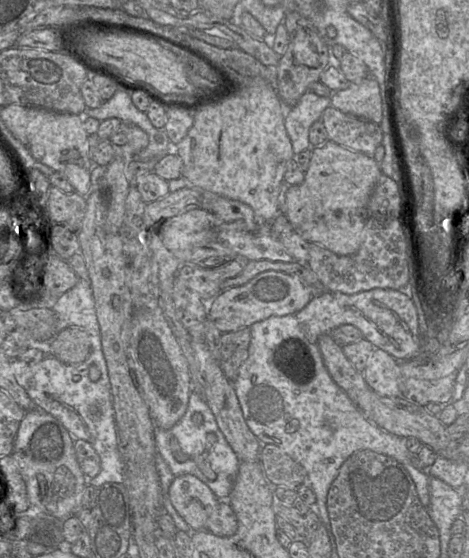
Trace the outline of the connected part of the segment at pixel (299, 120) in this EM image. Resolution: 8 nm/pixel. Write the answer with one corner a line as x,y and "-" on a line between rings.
307,91
294,106
287,108
284,123
294,154
311,148
309,129
328,106
330,97

